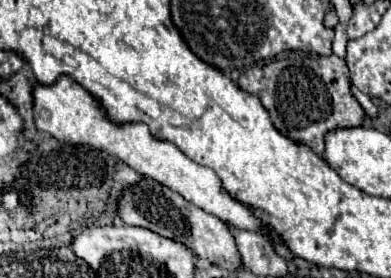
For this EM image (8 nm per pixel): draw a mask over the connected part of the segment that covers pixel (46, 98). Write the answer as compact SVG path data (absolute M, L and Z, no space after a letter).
M62 76L54 86L36 84L36 88L34 88L34 122L36 122L38 130L52 134L58 140L64 140L70 144L88 144L96 150L104 150L104 152L116 156L118 160L122 160L130 168L134 168L138 174L148 176L160 184L172 188L174 192L180 192L188 202L192 202L198 208L202 208L204 212L220 218L222 222L230 222L236 228L244 228L244 230L256 230L256 232L266 230L266 226L258 218L252 216L248 206L230 198L222 190L220 178L210 168L196 164L174 144L156 140L148 132L146 124L122 124L122 126L112 124L106 118L100 104L80 84L72 82L66 76Z

